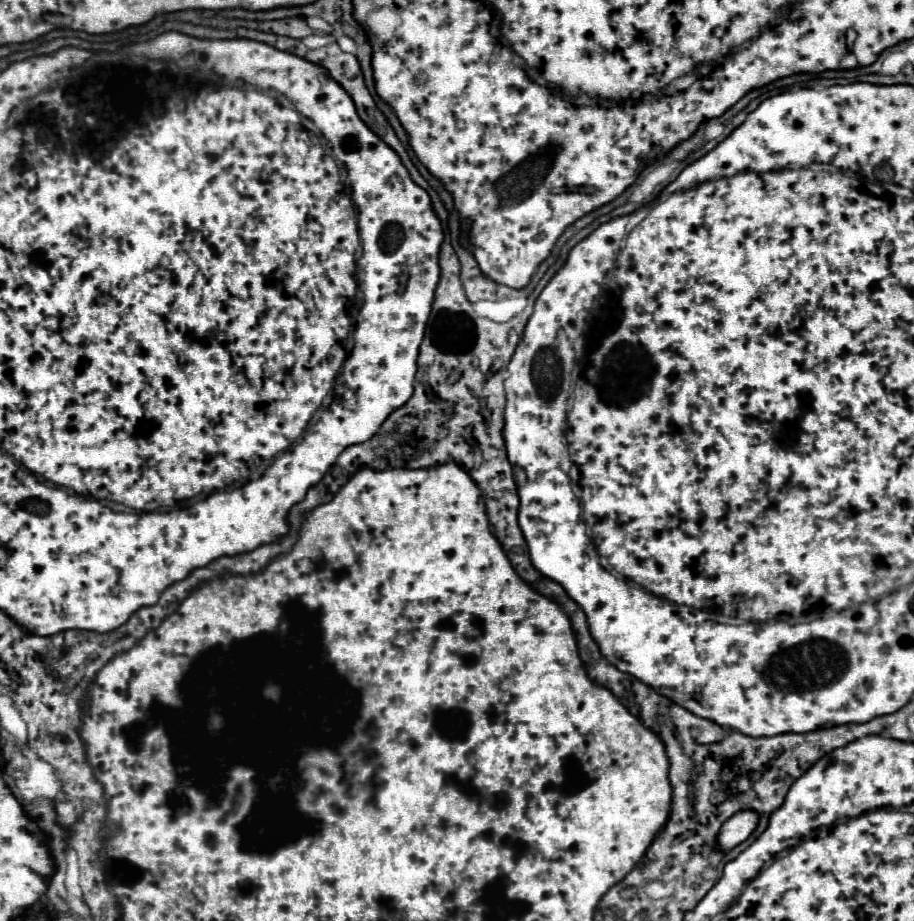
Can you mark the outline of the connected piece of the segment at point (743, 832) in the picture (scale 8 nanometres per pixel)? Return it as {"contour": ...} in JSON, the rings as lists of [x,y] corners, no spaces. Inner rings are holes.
{"contour":[[[738,812],[732,818],[728,818],[716,838],[716,846],[720,850],[732,850],[734,846],[738,846],[740,842],[744,842],[752,830],[756,828],[758,822],[758,814],[756,812]]]}

